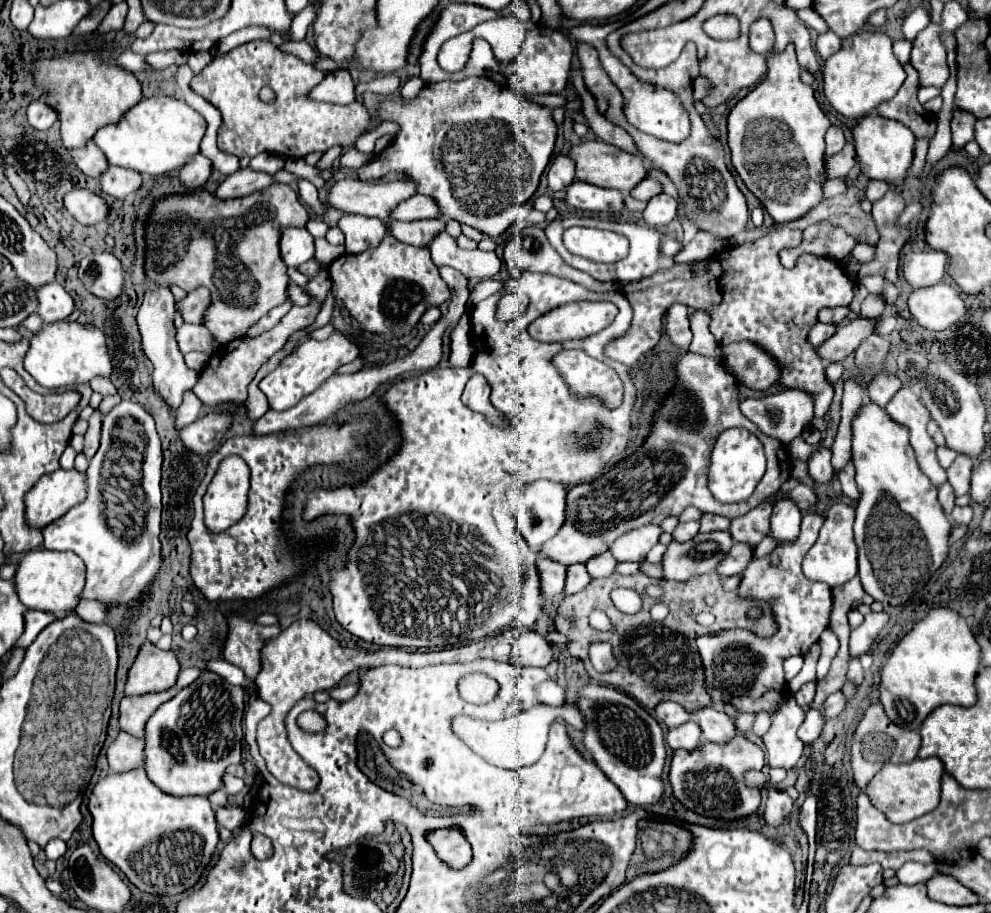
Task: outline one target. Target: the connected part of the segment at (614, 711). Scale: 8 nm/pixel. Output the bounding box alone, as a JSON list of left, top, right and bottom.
[577,682,667,808]

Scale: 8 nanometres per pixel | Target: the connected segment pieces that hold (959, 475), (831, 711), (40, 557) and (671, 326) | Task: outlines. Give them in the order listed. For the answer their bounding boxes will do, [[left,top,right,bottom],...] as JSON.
[[947,453,973,497],[823,690,845,718],[15,548,85,618],[665,304,691,350]]

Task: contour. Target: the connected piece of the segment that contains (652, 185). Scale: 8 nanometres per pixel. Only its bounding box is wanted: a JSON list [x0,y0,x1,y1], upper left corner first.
[631,178,663,202]

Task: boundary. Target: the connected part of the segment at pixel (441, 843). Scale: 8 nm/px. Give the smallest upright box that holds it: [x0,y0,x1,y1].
[427,830,471,868]

